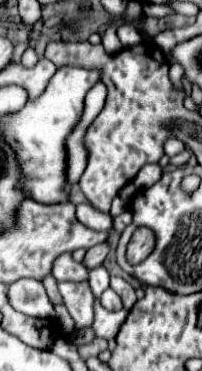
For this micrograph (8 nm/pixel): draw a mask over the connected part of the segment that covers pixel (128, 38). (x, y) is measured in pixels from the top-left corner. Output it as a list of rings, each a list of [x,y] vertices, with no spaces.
[[[121,25],[117,29],[117,37],[123,43],[123,47],[131,47],[131,45],[137,45],[141,41],[141,35],[129,25]]]

